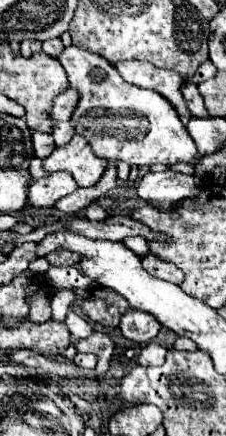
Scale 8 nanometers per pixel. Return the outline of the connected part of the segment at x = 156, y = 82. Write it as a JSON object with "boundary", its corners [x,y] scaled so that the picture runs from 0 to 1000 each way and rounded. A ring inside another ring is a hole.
{"boundary":[[[544,140],[509,144],[509,158],[535,167],[535,177],[562,190],[588,190],[606,200],[677,204],[704,218],[721,218],[792,259],[792,273],[827,287],[845,273],[845,259],[827,255],[819,227],[801,218],[801,200],[819,181],[783,163],[739,163],[712,154],[686,154],[650,140]]]}

